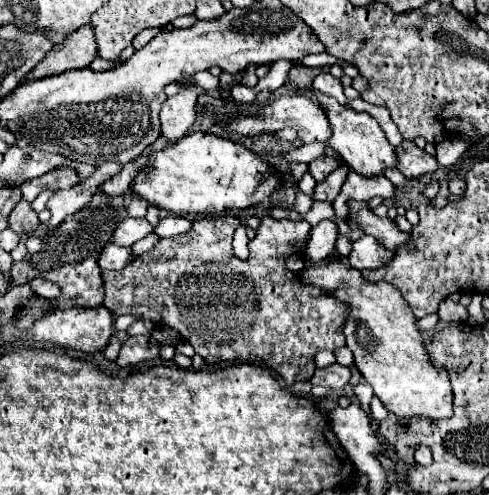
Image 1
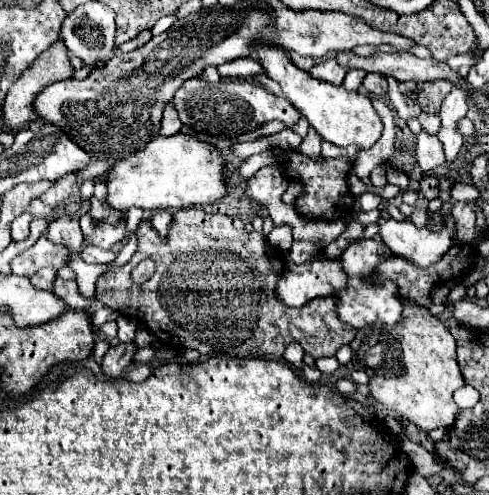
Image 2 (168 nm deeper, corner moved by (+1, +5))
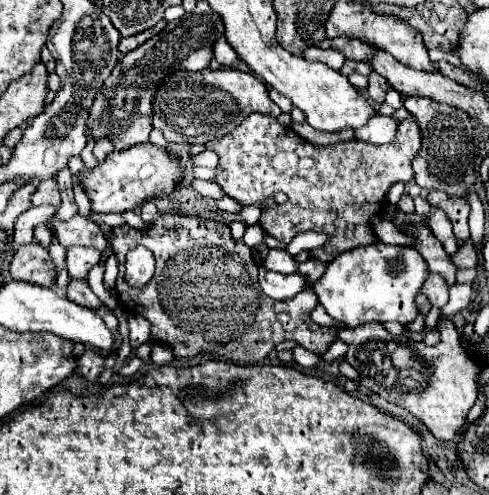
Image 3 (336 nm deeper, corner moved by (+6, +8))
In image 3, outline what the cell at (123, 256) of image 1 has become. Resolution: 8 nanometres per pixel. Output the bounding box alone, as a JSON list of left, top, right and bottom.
[67,246,101,278]

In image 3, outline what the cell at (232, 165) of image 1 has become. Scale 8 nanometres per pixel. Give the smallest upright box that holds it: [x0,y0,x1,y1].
[81,142,183,212]

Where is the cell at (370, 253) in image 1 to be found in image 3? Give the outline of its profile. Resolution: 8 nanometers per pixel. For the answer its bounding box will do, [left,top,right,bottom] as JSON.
[313,242,429,328]

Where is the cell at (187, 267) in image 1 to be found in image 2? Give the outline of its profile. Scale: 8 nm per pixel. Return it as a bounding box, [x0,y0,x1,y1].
[96,207,356,359]

